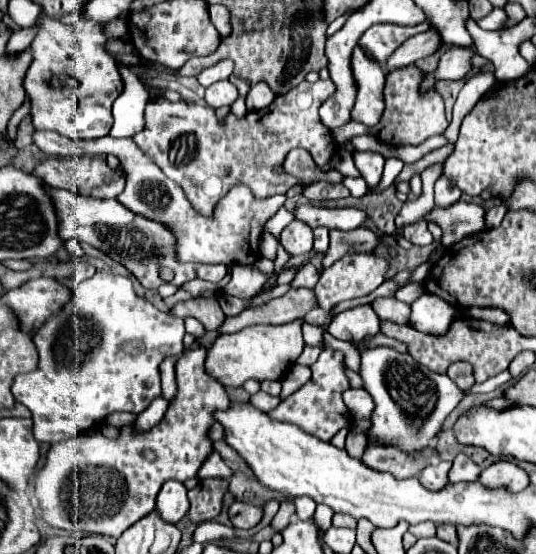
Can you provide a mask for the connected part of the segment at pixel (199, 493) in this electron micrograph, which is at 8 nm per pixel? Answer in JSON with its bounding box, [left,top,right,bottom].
[188,478,228,524]

